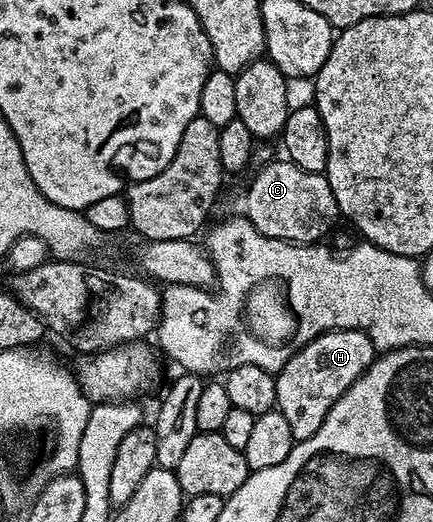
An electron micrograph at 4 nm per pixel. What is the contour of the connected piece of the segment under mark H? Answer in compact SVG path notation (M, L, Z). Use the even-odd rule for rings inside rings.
M332 329L330 333L320 333L289 356L287 363L275 375L277 378L275 409L283 415L283 419L287 419L294 442L311 439L311 435L315 435L315 431L323 427L323 419L327 419L327 411L331 411L331 407L335 407L335 403L349 390L351 383L355 383L355 379L359 379L365 374L367 367L371 367L374 356L375 350L371 339L363 331L354 329Z

